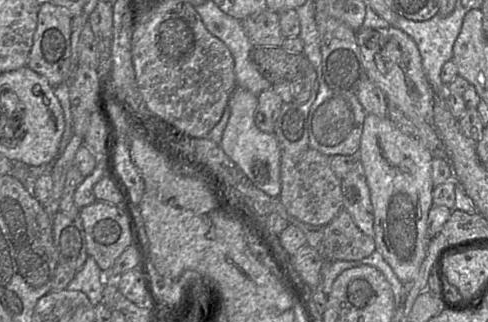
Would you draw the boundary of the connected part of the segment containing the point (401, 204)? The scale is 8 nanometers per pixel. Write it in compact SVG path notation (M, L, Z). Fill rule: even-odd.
M367 114L363 122L358 159L365 171L374 213L376 250L402 283L413 280L426 257L427 217L433 205L433 157L416 139L404 134L388 116Z

